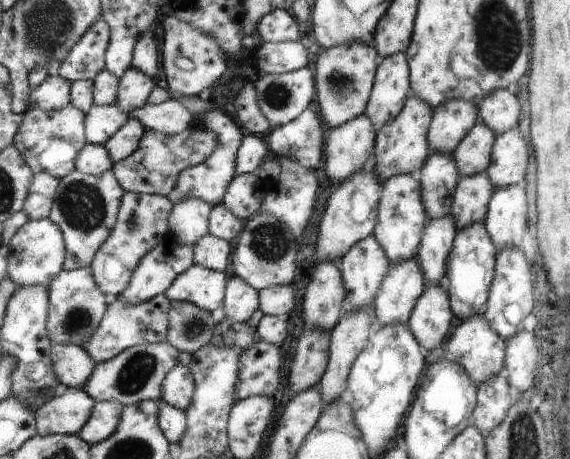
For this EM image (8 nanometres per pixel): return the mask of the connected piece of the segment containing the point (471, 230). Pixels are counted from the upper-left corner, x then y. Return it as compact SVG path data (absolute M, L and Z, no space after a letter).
M483 222L458 230L454 249L451 250L451 262L446 269L445 278L451 308L453 308L457 318L467 320L471 316L483 315L483 312L485 312L485 303L494 279L498 256L499 250L495 250L494 242L491 242L490 234L487 232Z

